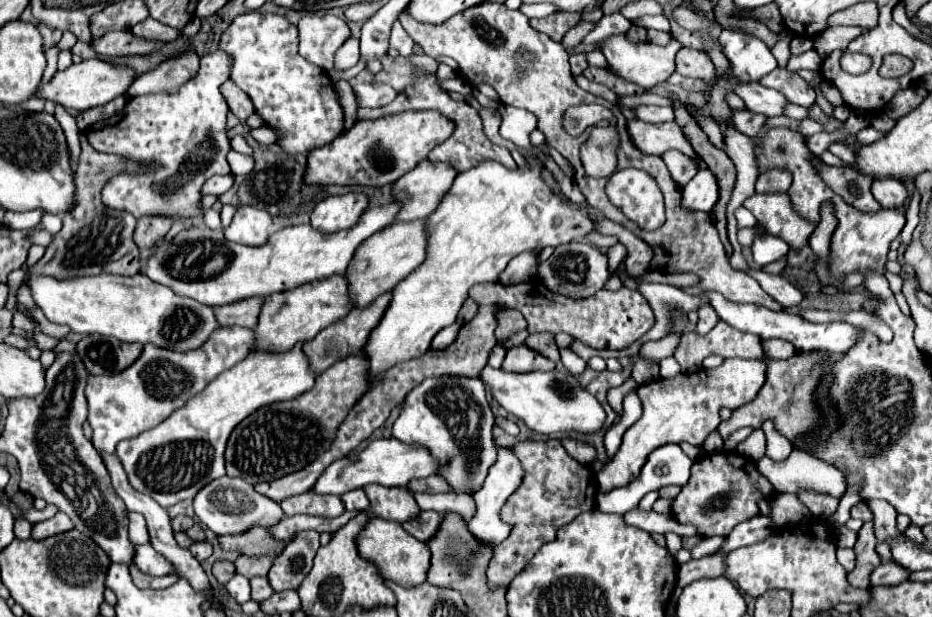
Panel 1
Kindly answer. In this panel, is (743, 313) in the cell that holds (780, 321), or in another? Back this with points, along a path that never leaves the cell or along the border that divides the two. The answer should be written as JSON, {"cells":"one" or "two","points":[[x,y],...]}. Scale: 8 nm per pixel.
{"cells":"one","points":[[762,315]]}

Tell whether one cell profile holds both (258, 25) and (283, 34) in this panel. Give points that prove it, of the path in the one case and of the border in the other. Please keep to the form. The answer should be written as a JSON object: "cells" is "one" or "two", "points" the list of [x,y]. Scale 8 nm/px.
{"cells":"one","points":[[270,35]]}

